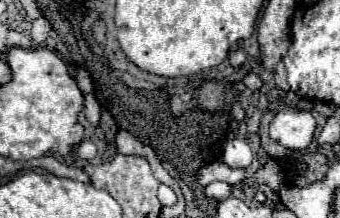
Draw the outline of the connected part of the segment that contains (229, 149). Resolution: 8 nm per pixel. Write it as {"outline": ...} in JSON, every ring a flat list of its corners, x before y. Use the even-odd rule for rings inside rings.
{"outline":[[233,139,233,141,227,143,225,153,223,153,223,159,231,167,243,167,243,169,247,169,253,163,253,153,251,153,251,147,249,147,247,141]]}

